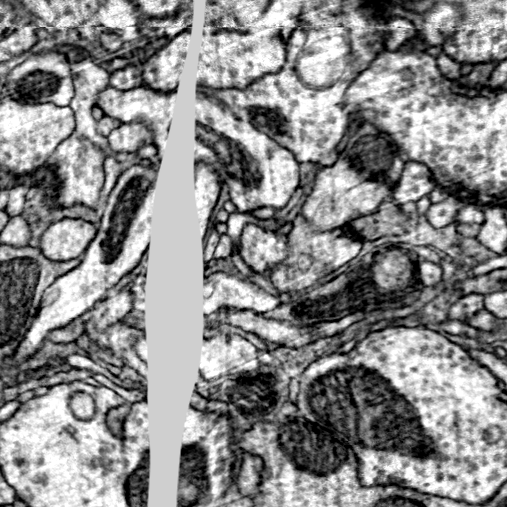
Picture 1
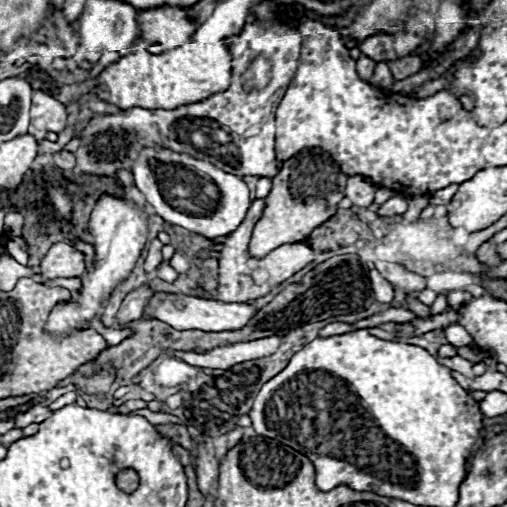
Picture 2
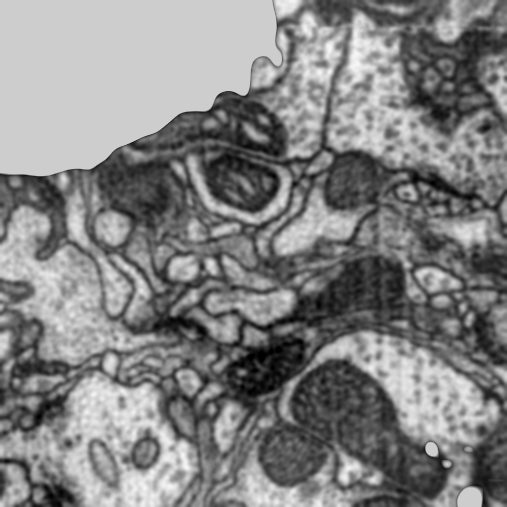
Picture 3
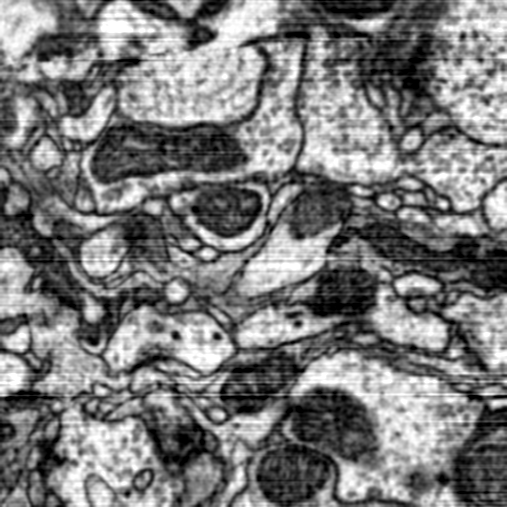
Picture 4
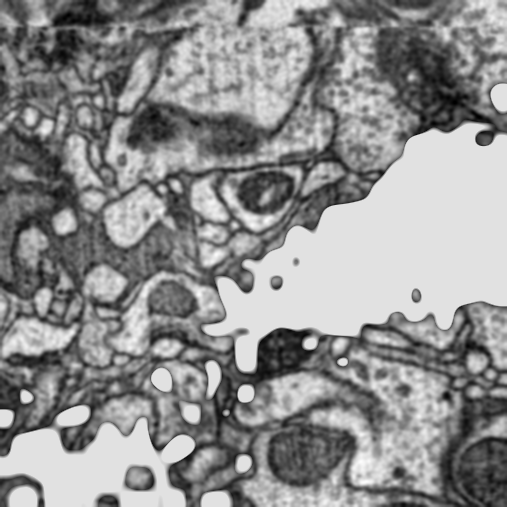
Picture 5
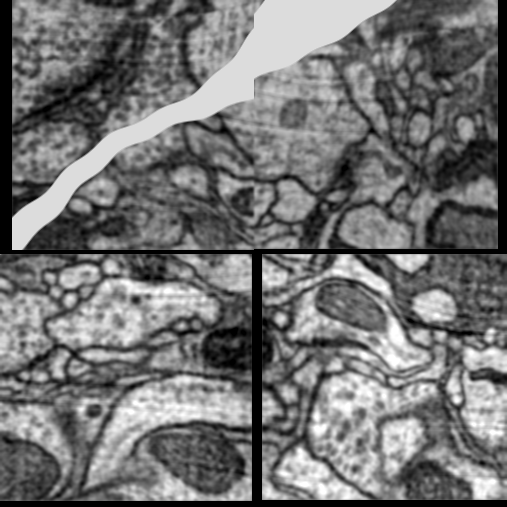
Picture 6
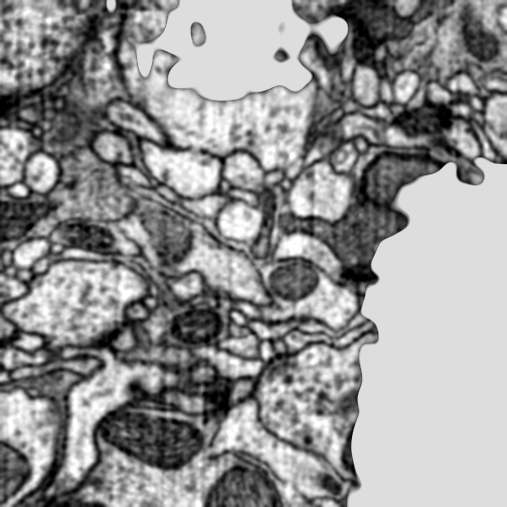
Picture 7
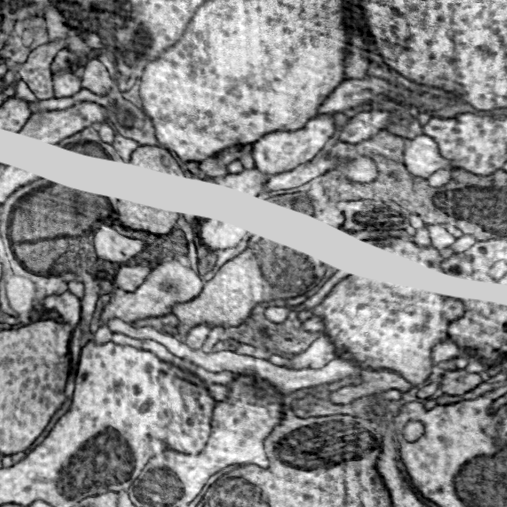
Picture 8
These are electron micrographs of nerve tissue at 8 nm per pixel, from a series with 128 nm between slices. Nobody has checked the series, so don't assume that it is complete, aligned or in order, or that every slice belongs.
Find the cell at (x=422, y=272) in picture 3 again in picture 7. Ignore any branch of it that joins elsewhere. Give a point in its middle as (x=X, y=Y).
(x=26, y=254)

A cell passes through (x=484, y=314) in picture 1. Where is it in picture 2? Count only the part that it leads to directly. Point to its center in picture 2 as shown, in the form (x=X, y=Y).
(x=413, y=304)

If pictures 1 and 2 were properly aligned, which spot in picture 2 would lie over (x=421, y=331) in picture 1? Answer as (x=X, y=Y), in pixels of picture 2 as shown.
(x=375, y=333)

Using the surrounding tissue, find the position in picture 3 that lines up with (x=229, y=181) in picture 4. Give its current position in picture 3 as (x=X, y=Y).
(x=257, y=160)

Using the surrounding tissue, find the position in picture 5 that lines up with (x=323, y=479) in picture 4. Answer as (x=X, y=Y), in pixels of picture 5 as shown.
(x=328, y=464)

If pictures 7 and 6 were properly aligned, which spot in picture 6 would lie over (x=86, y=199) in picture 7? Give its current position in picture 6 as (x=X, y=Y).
(x=149, y=220)

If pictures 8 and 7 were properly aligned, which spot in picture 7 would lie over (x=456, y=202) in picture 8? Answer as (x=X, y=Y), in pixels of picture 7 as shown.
(x=7, y=218)

